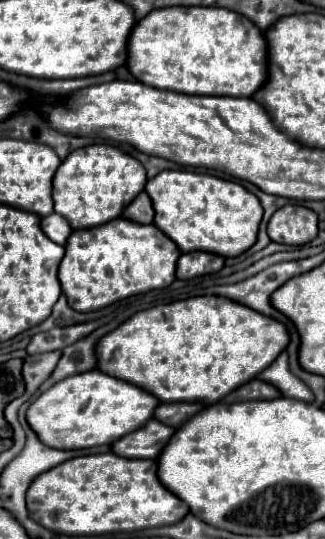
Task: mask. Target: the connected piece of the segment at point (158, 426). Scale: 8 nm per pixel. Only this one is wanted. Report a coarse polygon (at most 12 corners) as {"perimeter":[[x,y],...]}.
{"perimeter":[[158,419],[124,435],[112,451],[156,459],[174,431]]}

